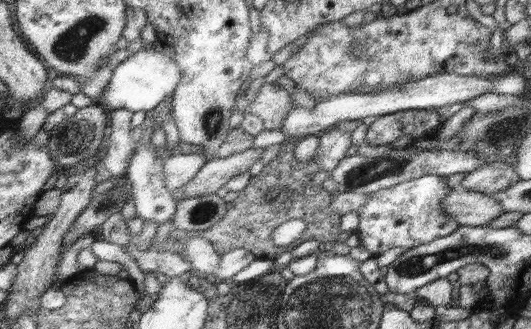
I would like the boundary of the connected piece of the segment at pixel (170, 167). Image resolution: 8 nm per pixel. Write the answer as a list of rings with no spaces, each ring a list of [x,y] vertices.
[[[177,153],[168,156],[163,165],[163,170],[165,171],[163,179],[170,191],[174,193],[174,190],[182,188],[183,185],[192,181],[207,161],[208,155],[202,153]]]

